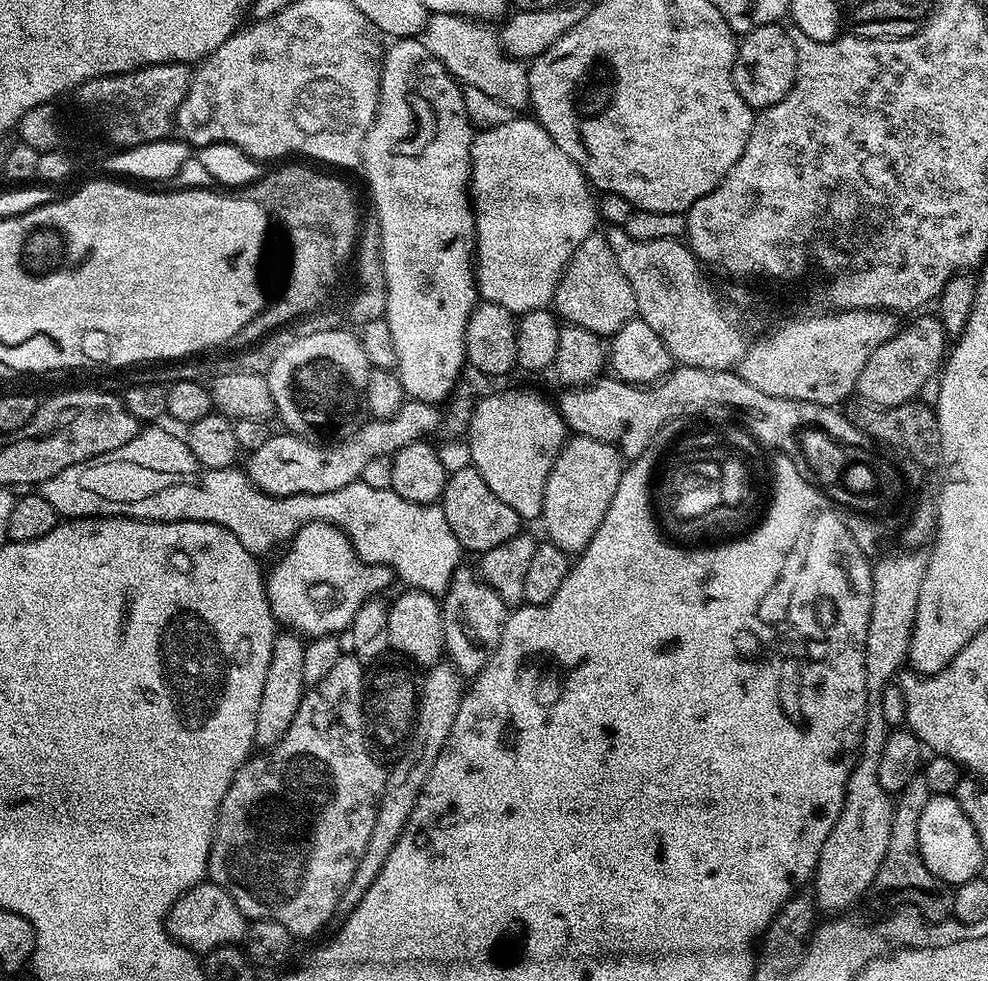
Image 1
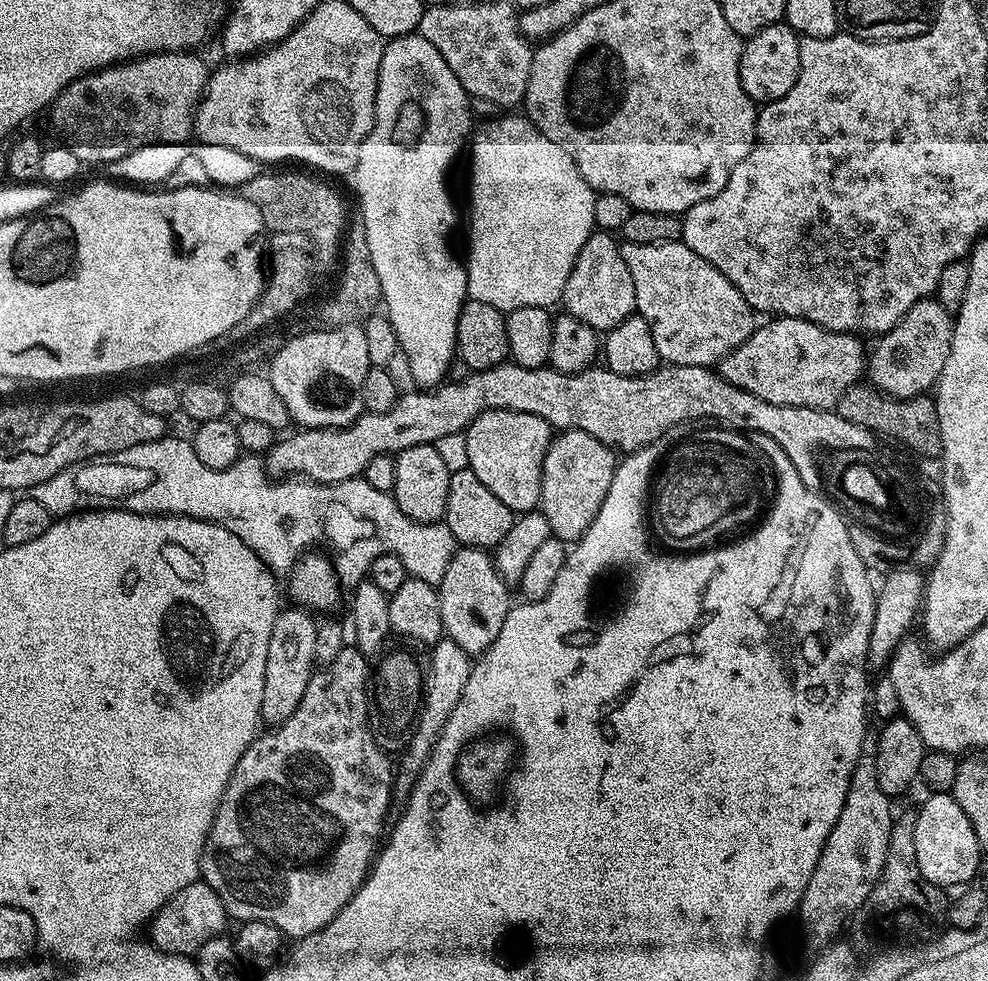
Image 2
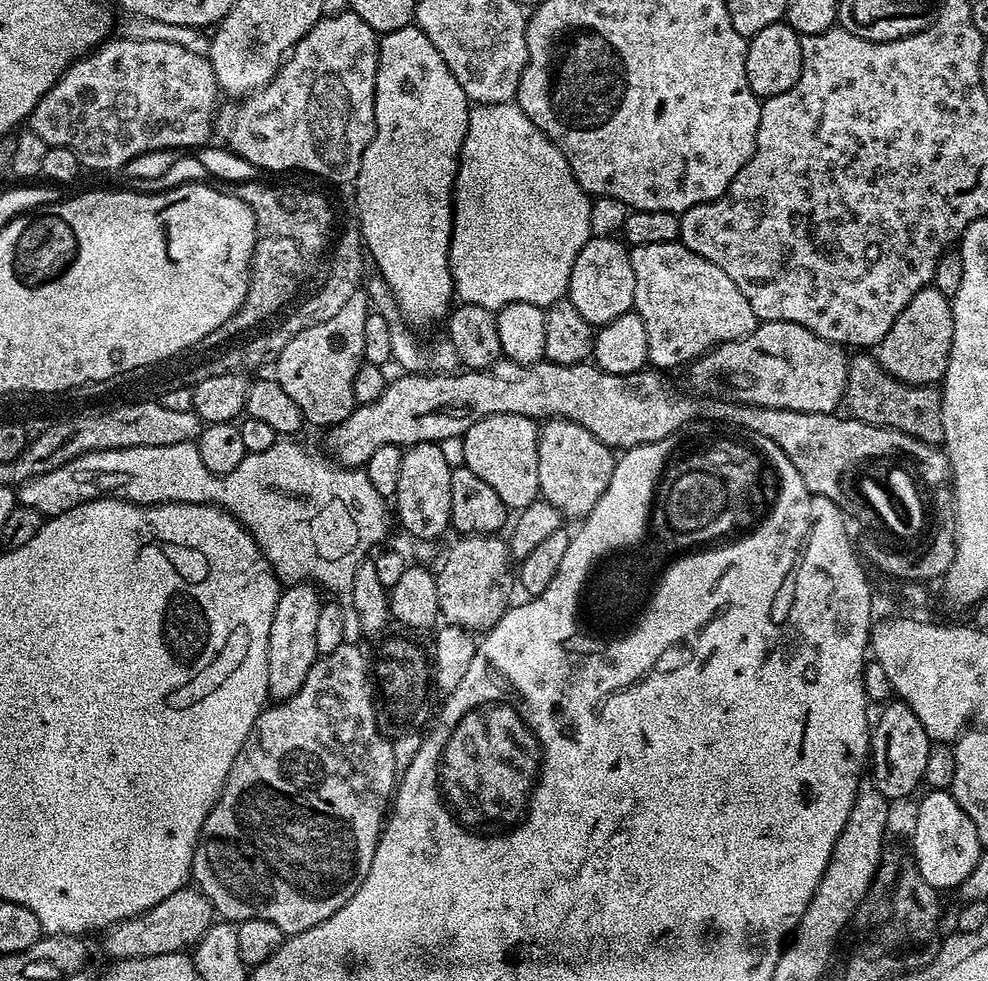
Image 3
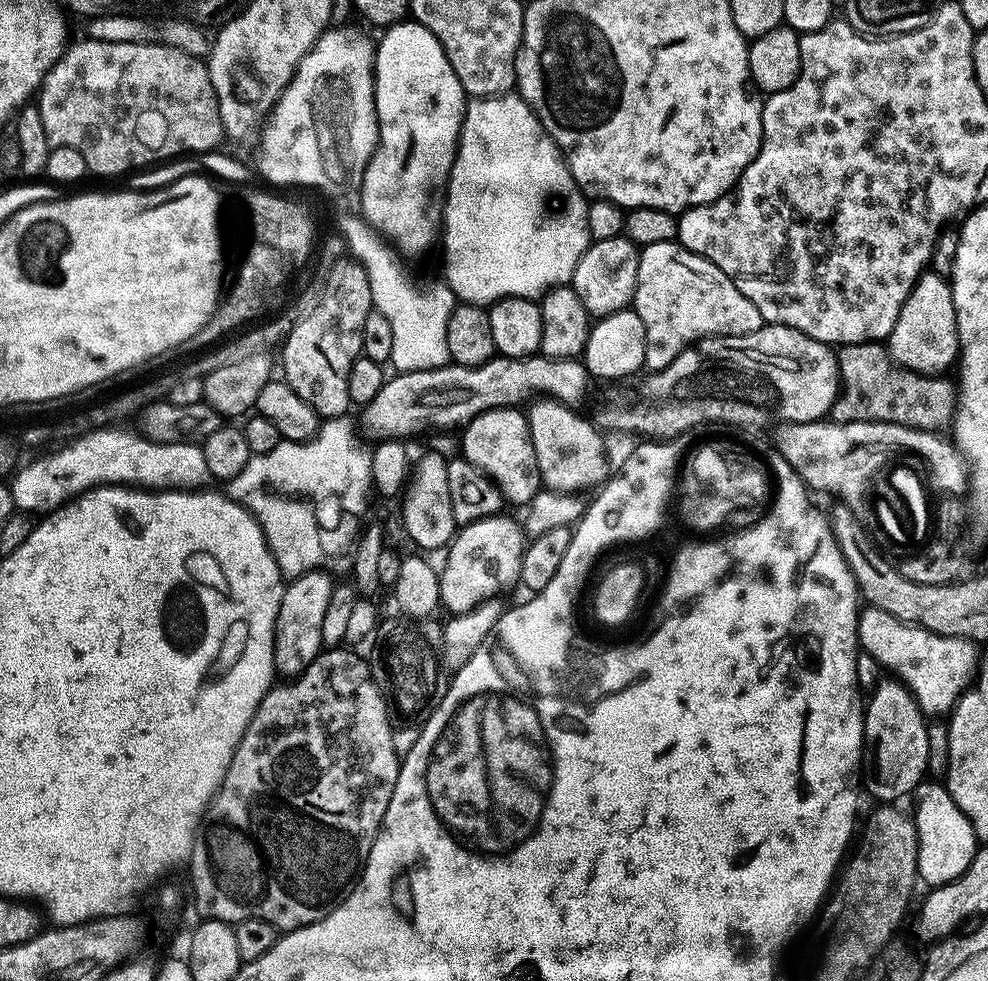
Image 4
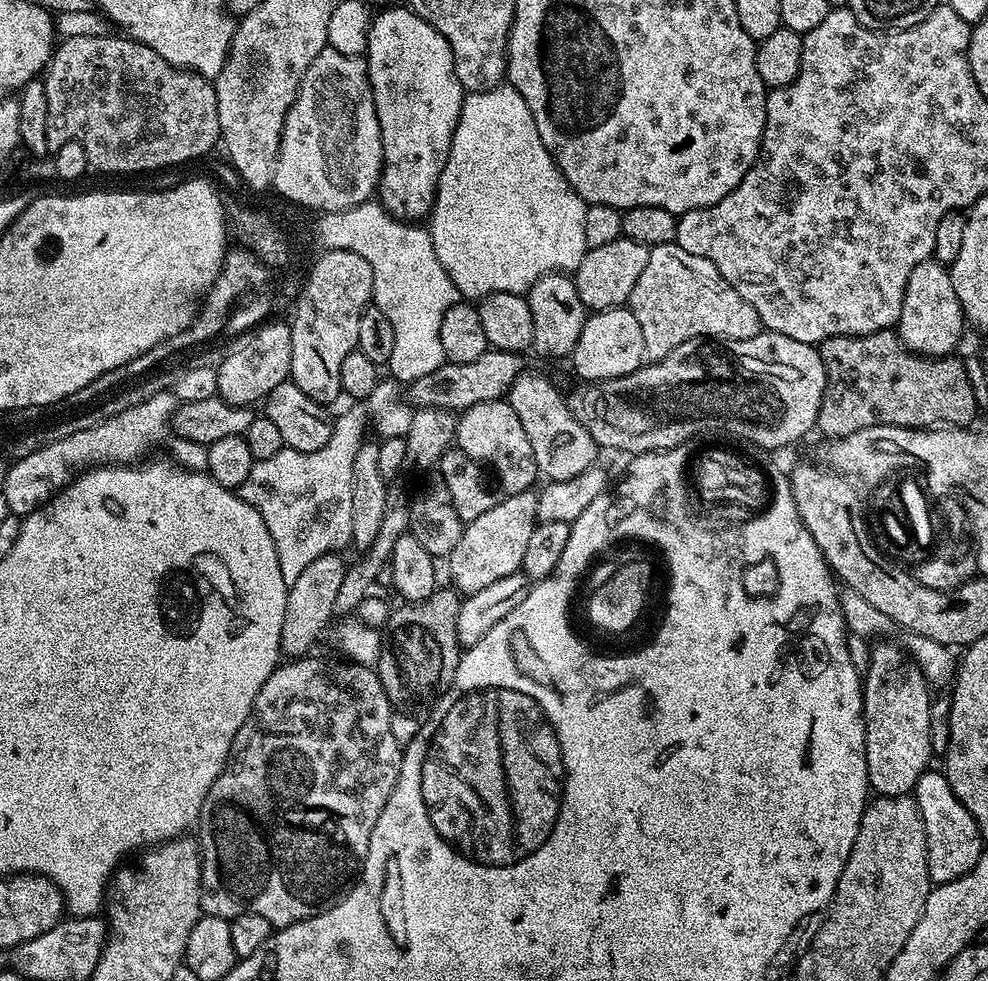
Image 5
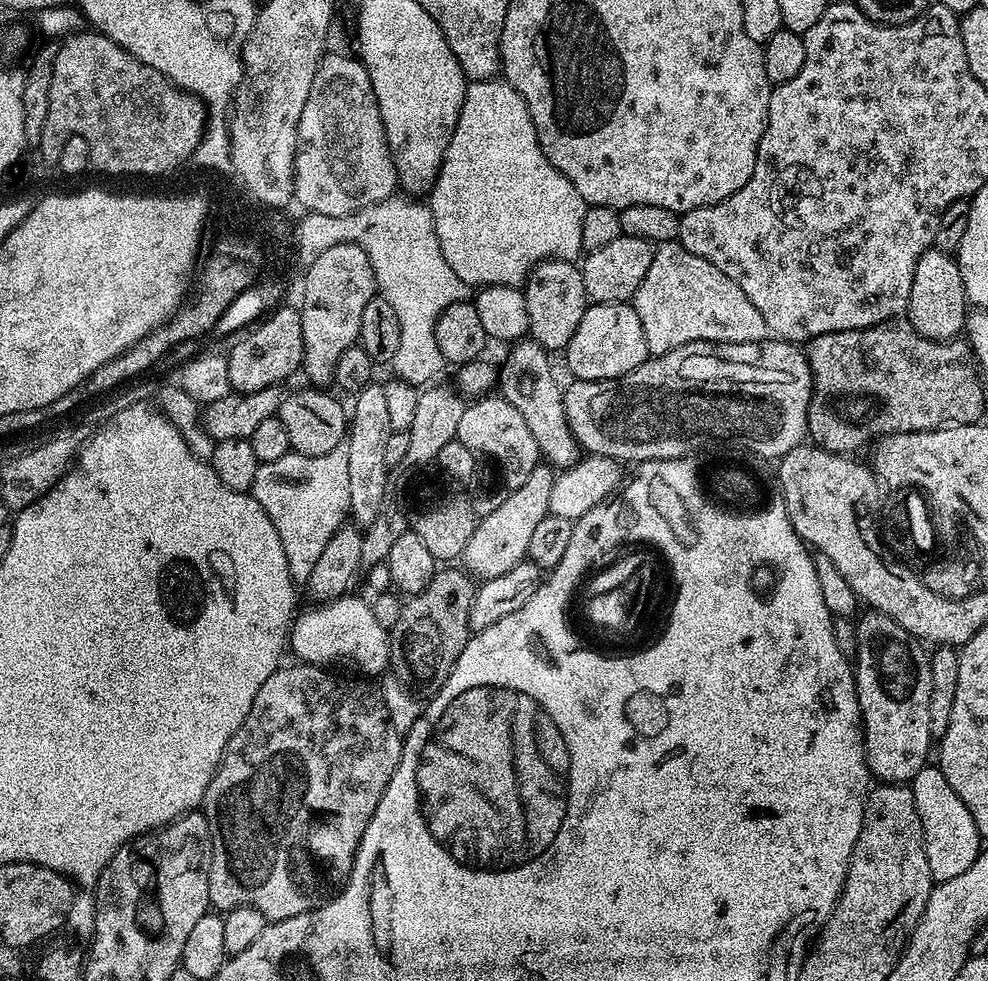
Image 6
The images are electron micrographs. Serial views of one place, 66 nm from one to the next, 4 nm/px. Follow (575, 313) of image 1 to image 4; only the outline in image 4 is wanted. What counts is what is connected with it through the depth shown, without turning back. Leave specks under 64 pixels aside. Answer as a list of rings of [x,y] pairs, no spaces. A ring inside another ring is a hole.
[[[623,234],[605,240],[592,240],[589,243],[582,258],[578,258],[578,266],[574,266],[570,285],[578,298],[582,298],[582,306],[586,306],[589,316],[609,316],[625,311],[631,305],[638,282],[639,261],[640,248]]]

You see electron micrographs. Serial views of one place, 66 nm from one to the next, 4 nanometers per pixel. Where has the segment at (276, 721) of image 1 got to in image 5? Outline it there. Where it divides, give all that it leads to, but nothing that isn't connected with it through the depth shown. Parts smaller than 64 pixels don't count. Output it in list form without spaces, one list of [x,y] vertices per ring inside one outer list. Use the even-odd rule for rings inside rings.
[[[328,552],[322,558],[314,558],[298,579],[288,586],[286,598],[286,614],[282,622],[282,638],[280,650],[285,657],[299,658],[309,655],[316,644],[316,638],[326,624],[334,620],[334,600],[341,589],[342,578],[346,577],[349,565],[344,562],[340,552]]]

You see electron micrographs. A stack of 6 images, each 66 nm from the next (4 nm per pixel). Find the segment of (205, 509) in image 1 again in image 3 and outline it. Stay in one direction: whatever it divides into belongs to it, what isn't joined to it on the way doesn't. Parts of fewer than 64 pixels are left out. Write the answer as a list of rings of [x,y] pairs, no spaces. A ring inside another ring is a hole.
[[[280,438],[274,446],[270,446],[270,450],[262,450],[262,454],[254,454],[249,452],[242,458],[242,462],[238,462],[238,466],[234,466],[234,470],[230,470],[230,474],[210,474],[210,470],[206,470],[206,466],[202,463],[201,456],[198,455],[195,443],[175,444],[174,446],[138,446],[137,448],[115,448],[114,450],[102,450],[101,452],[87,452],[84,456],[74,458],[70,462],[66,462],[62,466],[58,466],[54,470],[50,470],[46,474],[38,474],[34,478],[25,480],[18,488],[18,500],[21,505],[30,510],[38,510],[41,516],[51,518],[58,514],[66,514],[66,510],[74,510],[74,506],[82,506],[91,500],[111,497],[113,494],[117,500],[128,500],[131,504],[214,504],[217,508],[224,509],[228,515],[232,516],[236,521],[247,530],[254,538],[254,542],[260,548],[260,553],[267,558],[270,566],[274,570],[274,574],[279,578],[281,585],[303,584],[305,582],[315,582],[321,589],[329,588],[333,592],[331,594],[340,604],[344,606],[351,605],[352,595],[354,594],[354,574],[358,574],[358,566],[369,555],[368,552],[375,544],[380,544],[388,536],[388,516],[390,520],[390,508],[386,505],[385,497],[378,494],[378,490],[374,490],[374,486],[370,486],[370,478],[358,468],[346,468],[333,462],[323,451],[307,452],[297,441],[292,438]]]

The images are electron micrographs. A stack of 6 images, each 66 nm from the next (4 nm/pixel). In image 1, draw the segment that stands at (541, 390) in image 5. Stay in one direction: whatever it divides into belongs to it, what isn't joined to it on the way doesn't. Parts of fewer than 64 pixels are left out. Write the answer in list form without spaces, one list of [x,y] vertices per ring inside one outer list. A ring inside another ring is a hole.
[[[573,435],[558,454],[546,478],[540,514],[544,532],[548,535],[545,536],[547,543],[569,554],[583,552],[594,538],[598,526],[602,526],[602,518],[606,518],[610,502],[614,502],[614,490],[618,490],[625,467],[617,445]]]

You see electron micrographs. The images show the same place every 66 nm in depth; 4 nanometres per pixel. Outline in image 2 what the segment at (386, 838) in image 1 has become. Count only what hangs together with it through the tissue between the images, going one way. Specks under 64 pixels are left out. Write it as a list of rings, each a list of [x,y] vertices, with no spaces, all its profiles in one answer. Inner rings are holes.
[[[441,638],[441,640],[438,641],[437,644],[431,645],[430,652],[432,652],[432,657],[429,658],[428,664],[426,660],[426,675],[424,678],[424,694],[423,694],[422,703],[420,706],[420,715],[417,716],[415,719],[414,727],[408,738],[408,743],[404,746],[402,750],[402,755],[404,755],[404,757],[401,758],[400,764],[398,760],[398,767],[395,769],[395,772],[394,772],[394,796],[395,796],[395,799],[397,801],[400,800],[400,802],[407,801],[408,795],[412,793],[412,787],[416,785],[416,780],[417,778],[420,777],[420,771],[422,771],[422,769],[426,766],[426,762],[430,758],[430,754],[434,750],[434,746],[438,742],[438,738],[442,734],[442,730],[444,729],[444,727],[446,726],[446,722],[450,718],[450,714],[454,714],[454,706],[458,706],[458,698],[462,698],[462,690],[466,690],[466,682],[468,681],[468,679],[470,678],[470,674],[472,673],[472,666],[474,663],[473,657],[468,656],[466,654],[466,650],[462,650],[462,646],[458,646],[458,642],[454,642],[453,640],[449,640],[447,638]]]

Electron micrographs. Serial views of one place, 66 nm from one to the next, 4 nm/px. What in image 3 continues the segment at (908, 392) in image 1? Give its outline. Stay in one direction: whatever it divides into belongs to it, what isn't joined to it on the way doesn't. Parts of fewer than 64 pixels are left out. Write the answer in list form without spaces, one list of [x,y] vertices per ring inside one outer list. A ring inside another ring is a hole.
[[[933,286],[918,290],[914,298],[898,314],[894,326],[890,326],[890,334],[882,338],[875,349],[876,361],[894,378],[907,384],[926,384],[936,386],[946,374],[946,366],[950,362],[950,346],[954,338],[954,318],[952,317],[952,301]]]

